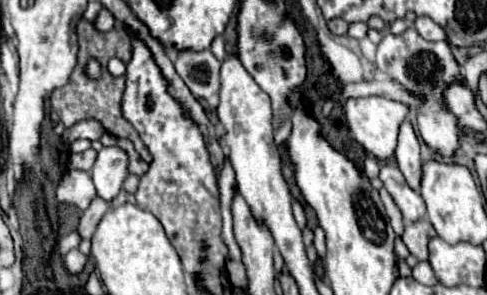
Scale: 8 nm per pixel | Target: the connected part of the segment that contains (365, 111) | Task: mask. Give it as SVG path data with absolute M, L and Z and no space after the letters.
M367 96L367 98L347 98L347 102L343 104L343 112L347 118L347 126L349 126L349 134L373 156L377 156L379 160L385 160L389 156L393 156L395 146L397 146L397 130L403 122L403 118L409 114L409 106L395 102L395 100L387 100L383 96Z

